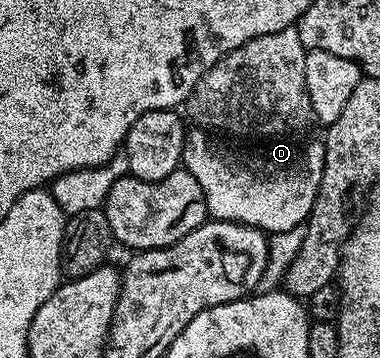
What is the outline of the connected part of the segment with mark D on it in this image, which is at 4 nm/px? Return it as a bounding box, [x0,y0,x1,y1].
[191,25,325,188]

